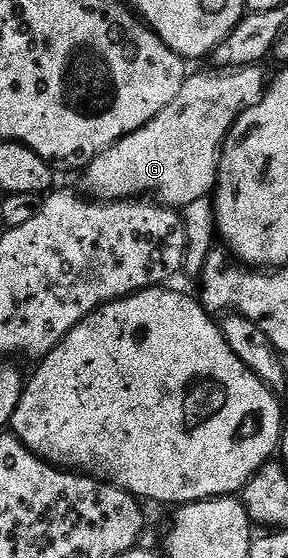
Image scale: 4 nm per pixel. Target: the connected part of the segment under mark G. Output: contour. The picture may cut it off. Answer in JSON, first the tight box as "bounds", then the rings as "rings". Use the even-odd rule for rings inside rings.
{"bounds":[82,65,266,208],"rings":[[[259,65],[241,66],[233,69],[231,72],[216,72],[220,74],[192,74],[189,73],[185,77],[182,84],[182,92],[178,92],[178,96],[174,96],[174,100],[170,100],[170,104],[166,104],[166,108],[162,108],[162,112],[158,112],[158,116],[154,116],[154,120],[150,120],[142,128],[138,128],[132,134],[119,138],[114,145],[106,148],[106,152],[102,152],[89,166],[84,167],[82,177],[84,177],[83,193],[92,200],[107,200],[109,202],[122,202],[125,200],[136,200],[141,196],[151,196],[159,205],[169,208],[183,208],[188,204],[192,204],[194,200],[202,200],[209,197],[216,188],[216,169],[220,166],[220,152],[224,144],[225,138],[232,125],[236,123],[240,114],[248,109],[248,107],[258,104],[263,98],[266,89],[266,77],[260,71]]]}

